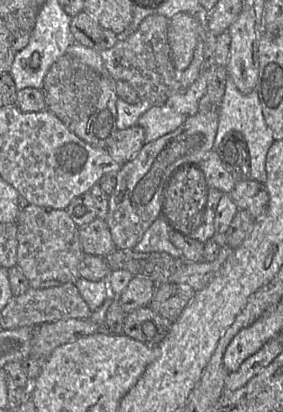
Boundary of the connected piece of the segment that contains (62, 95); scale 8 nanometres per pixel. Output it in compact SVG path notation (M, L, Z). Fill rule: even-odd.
M64 54L48 70L41 90L46 109L84 142L103 149L112 145L117 128L115 81L103 76L75 57Z

